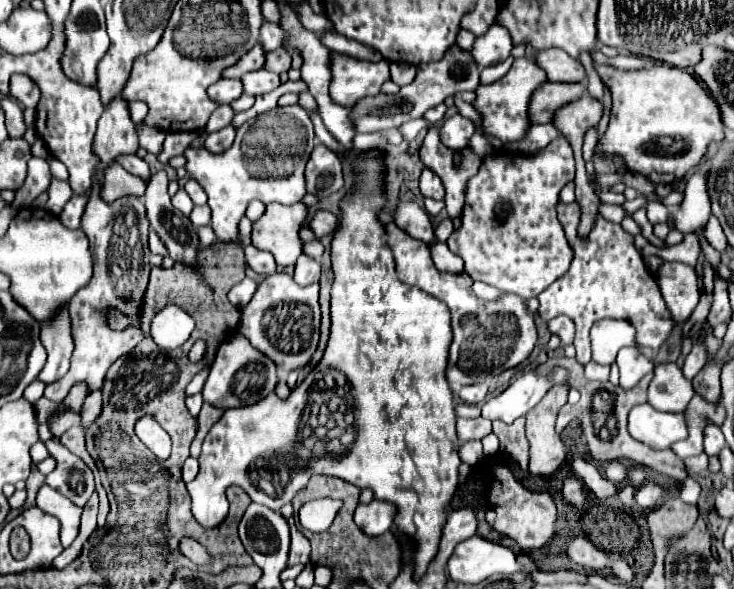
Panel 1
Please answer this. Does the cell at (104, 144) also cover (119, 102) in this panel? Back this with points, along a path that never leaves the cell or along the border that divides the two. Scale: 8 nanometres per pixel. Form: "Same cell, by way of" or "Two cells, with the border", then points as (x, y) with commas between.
Same cell, by way of (105, 136), (115, 129)

